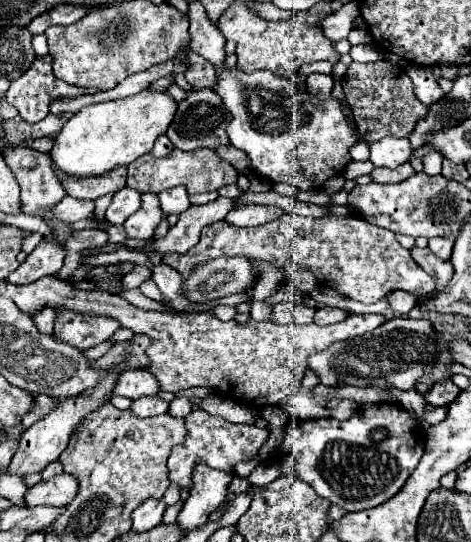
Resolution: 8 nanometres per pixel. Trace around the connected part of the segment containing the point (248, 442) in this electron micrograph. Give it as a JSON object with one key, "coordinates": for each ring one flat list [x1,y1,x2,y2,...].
{"coordinates":[[195,409,187,419,187,439,185,443,181,443,179,447,175,447,175,451,171,451,169,455,169,481,179,485,181,489,189,491,191,489,191,479,193,479,193,471,199,463,205,463,211,469,223,471,223,473,233,473,235,465,241,461,249,461,257,455,259,447,267,441,269,431,267,429,259,429,255,425,241,425,241,423,231,423,223,417,217,415,209,415,203,409]]}

